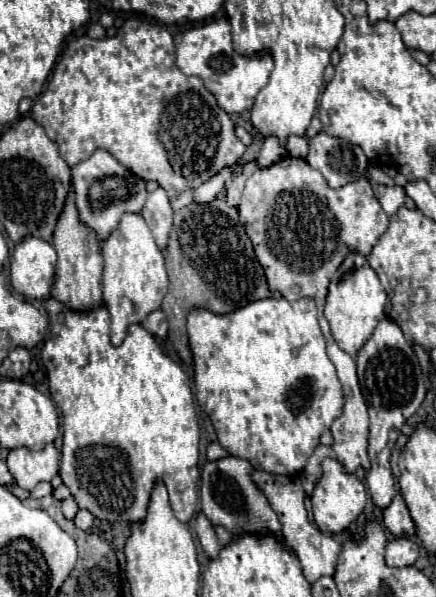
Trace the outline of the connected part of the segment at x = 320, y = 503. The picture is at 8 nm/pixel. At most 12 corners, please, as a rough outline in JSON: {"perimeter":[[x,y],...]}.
{"perimeter":[[335,459],[311,495],[317,527],[331,535],[357,521],[365,485]]}

